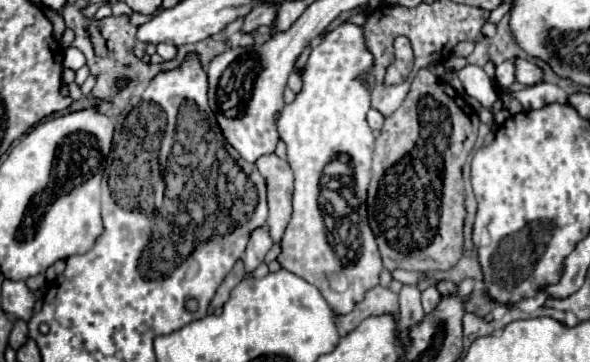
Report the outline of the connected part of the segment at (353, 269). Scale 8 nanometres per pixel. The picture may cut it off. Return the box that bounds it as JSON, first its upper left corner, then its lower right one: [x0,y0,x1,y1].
[277,22,383,314]

